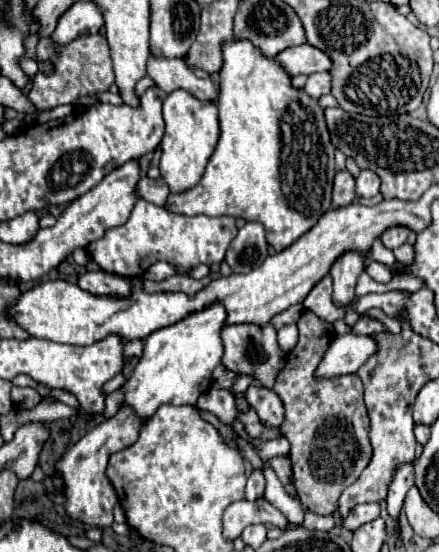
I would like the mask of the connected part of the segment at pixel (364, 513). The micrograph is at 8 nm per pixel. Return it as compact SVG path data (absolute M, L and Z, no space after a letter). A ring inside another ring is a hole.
M377 503L355 505L355 509L351 509L351 513L345 517L345 529L355 531L357 527L365 525L367 521L375 521L375 517L379 517L379 505Z

